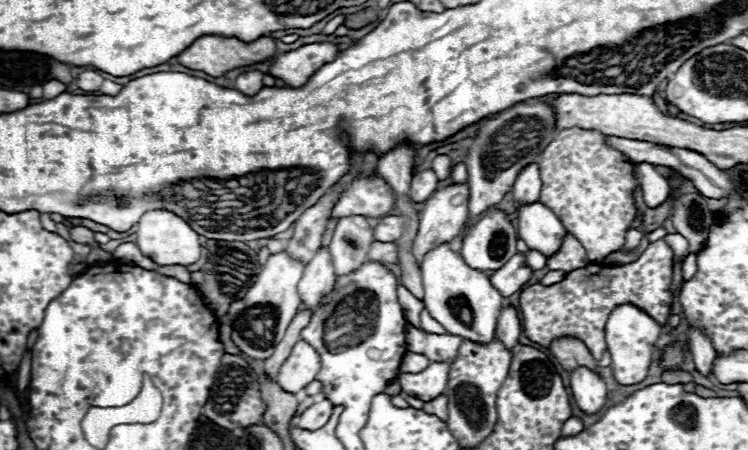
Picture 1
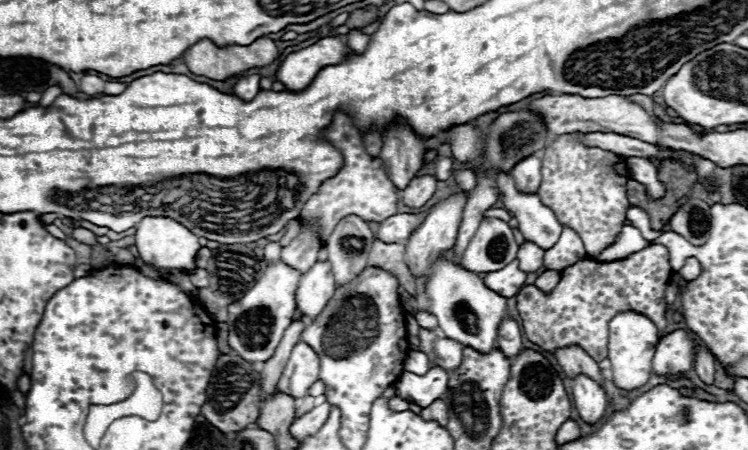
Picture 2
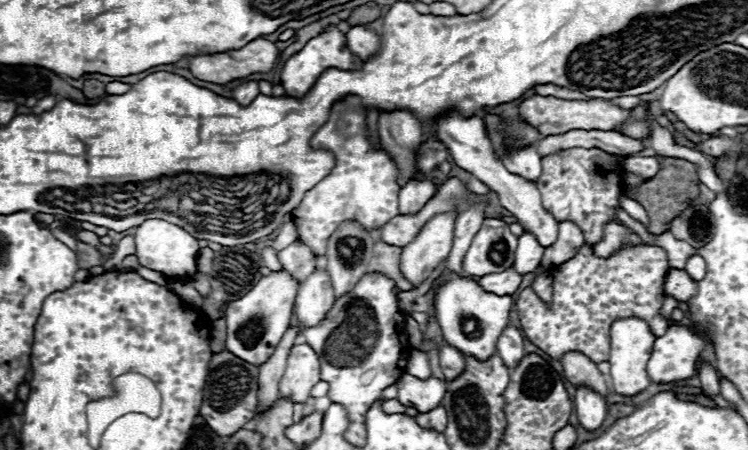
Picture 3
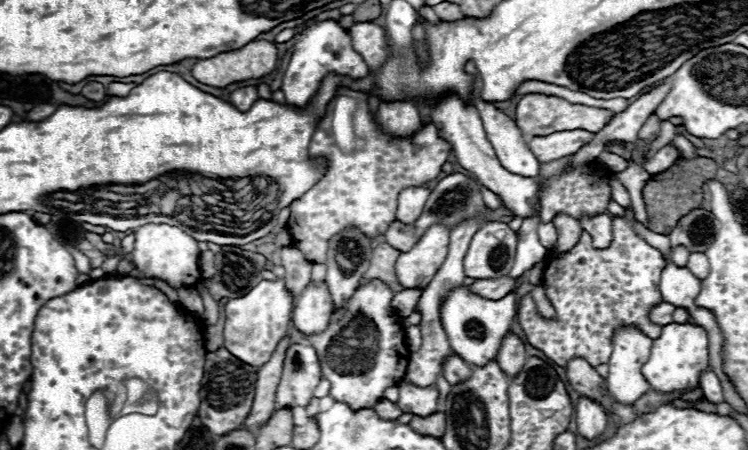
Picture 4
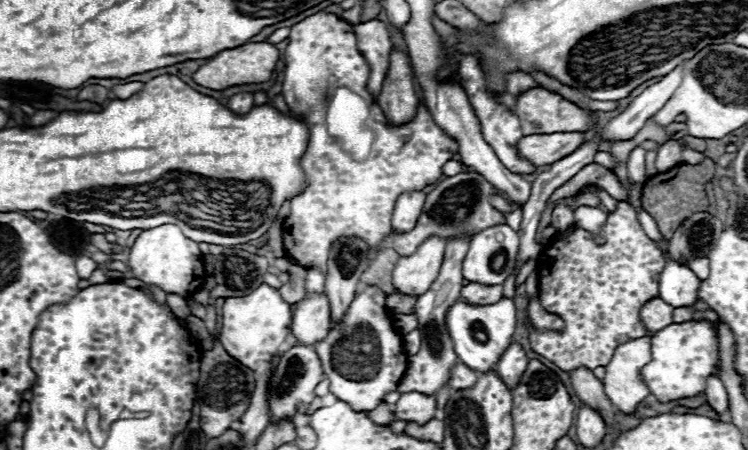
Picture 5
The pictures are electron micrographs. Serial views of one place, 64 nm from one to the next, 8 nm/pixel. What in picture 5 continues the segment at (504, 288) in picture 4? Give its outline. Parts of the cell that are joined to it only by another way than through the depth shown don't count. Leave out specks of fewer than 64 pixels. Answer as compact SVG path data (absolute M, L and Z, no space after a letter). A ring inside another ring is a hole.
M470 282L468 286L462 288L460 296L466 298L466 302L470 302L470 304L494 304L502 298L502 288L504 288L504 284L484 286L478 282Z

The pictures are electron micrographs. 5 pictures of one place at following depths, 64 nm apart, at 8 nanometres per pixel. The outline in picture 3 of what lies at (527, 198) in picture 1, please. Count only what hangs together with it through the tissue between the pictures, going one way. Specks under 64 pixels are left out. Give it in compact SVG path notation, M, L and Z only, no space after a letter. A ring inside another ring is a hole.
M534 148L518 150L518 152L512 152L512 154L502 158L506 170L510 170L512 174L518 174L524 180L530 180L530 182L536 182L540 178L540 170L542 170L540 160L542 158Z

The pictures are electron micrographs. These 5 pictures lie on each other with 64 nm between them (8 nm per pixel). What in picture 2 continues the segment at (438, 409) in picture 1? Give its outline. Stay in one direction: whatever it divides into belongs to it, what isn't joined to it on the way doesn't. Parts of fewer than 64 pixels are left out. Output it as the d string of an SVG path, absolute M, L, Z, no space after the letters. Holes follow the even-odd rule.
M434 400L430 406L422 408L422 418L434 418L436 422L442 422L442 426L446 426L448 422L448 408L444 400Z

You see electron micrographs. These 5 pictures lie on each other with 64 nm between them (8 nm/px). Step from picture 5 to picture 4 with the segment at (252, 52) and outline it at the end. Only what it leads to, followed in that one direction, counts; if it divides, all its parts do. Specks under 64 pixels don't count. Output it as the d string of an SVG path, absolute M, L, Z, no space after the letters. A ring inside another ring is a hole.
M252 40L240 50L222 52L212 58L202 58L192 66L192 76L208 86L224 88L230 82L260 78L276 68L278 50L274 42Z

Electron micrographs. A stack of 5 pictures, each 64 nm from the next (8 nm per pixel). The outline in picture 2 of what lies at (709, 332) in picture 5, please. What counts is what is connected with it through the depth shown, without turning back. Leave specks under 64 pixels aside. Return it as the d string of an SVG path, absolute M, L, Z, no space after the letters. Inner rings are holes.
M676 330L656 344L652 358L652 370L662 376L686 374L694 364L694 340L684 332Z

